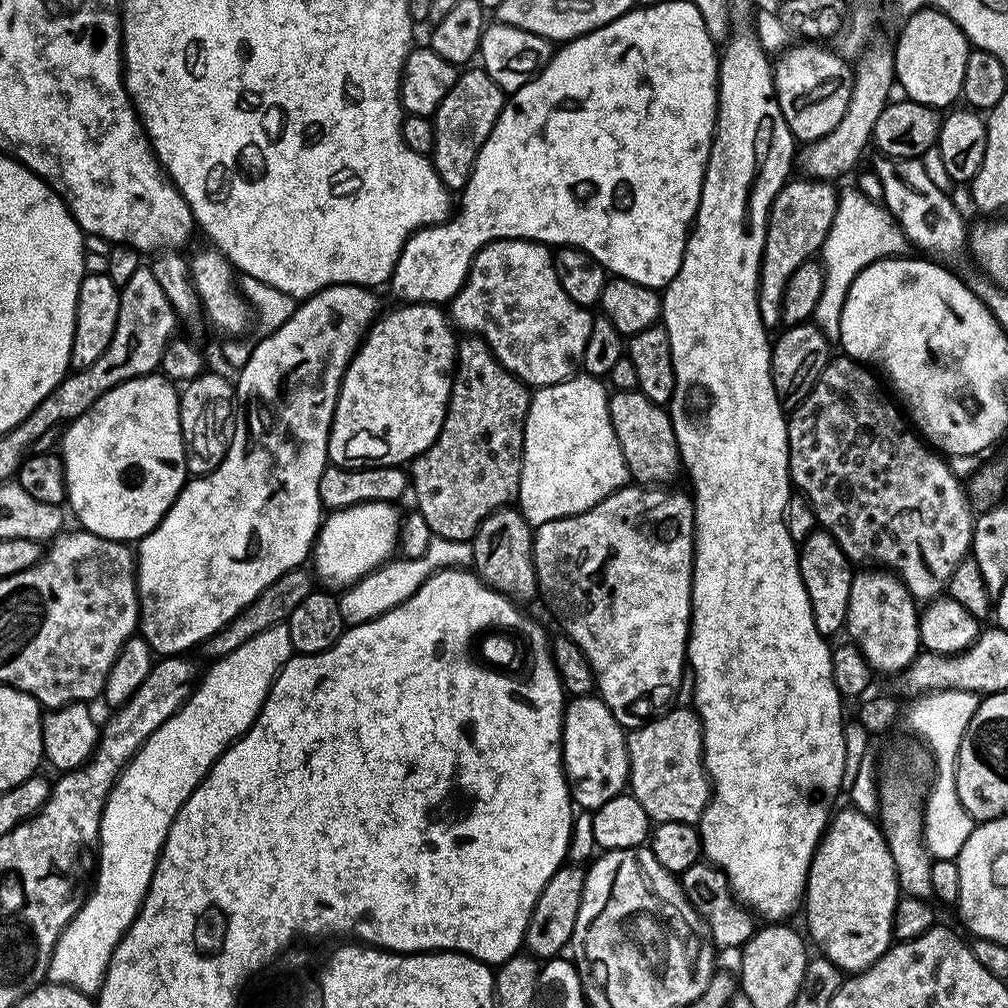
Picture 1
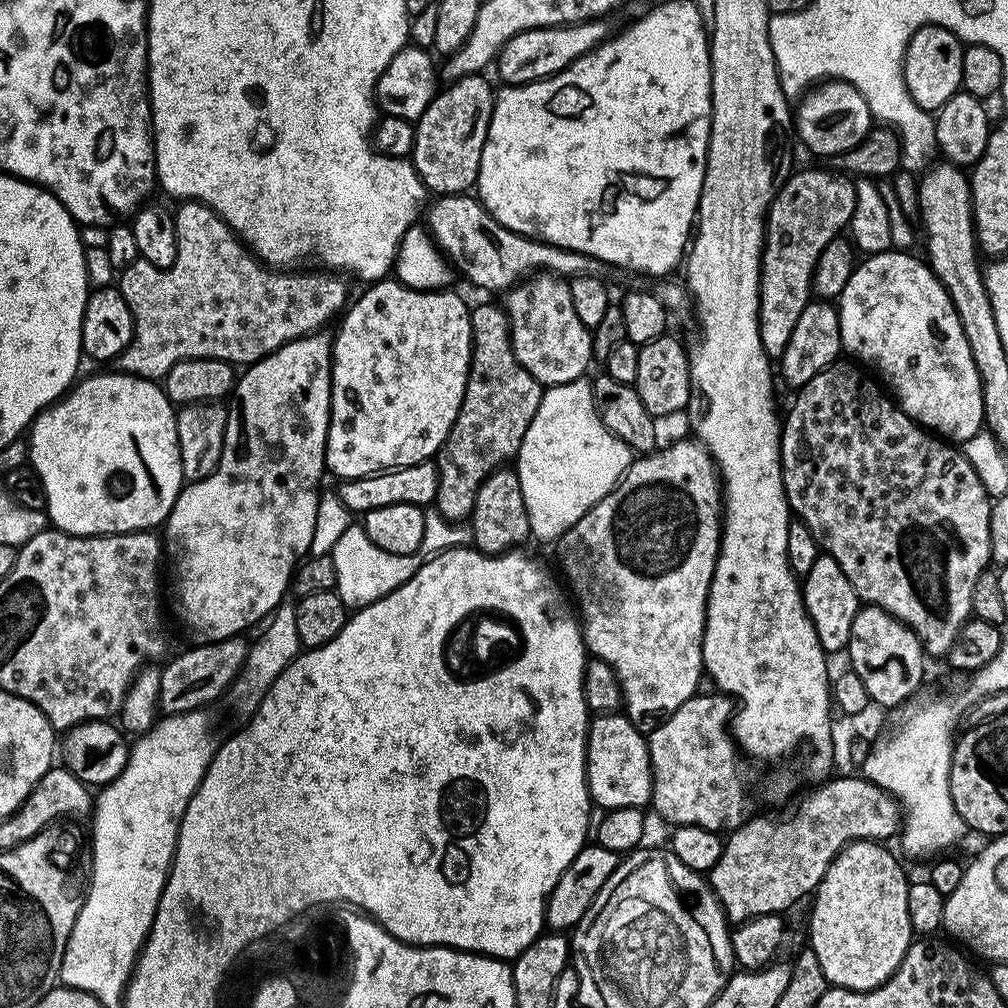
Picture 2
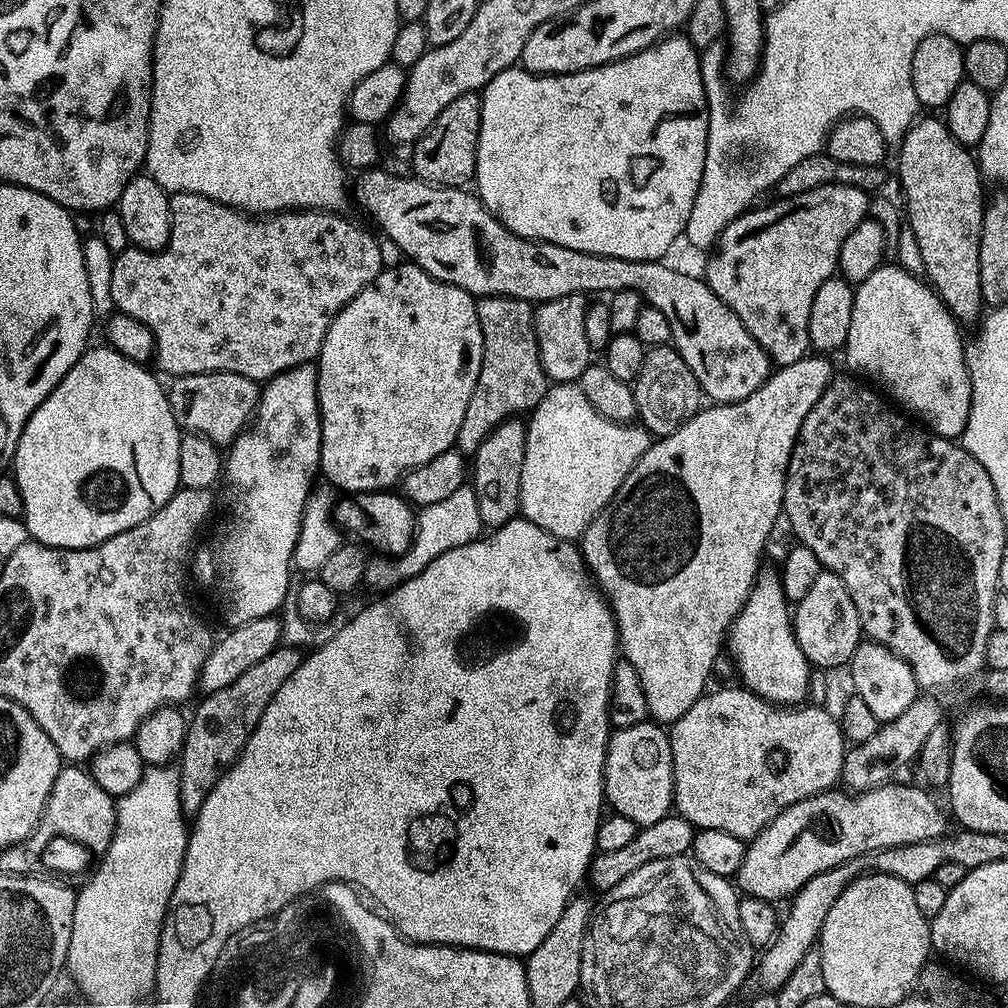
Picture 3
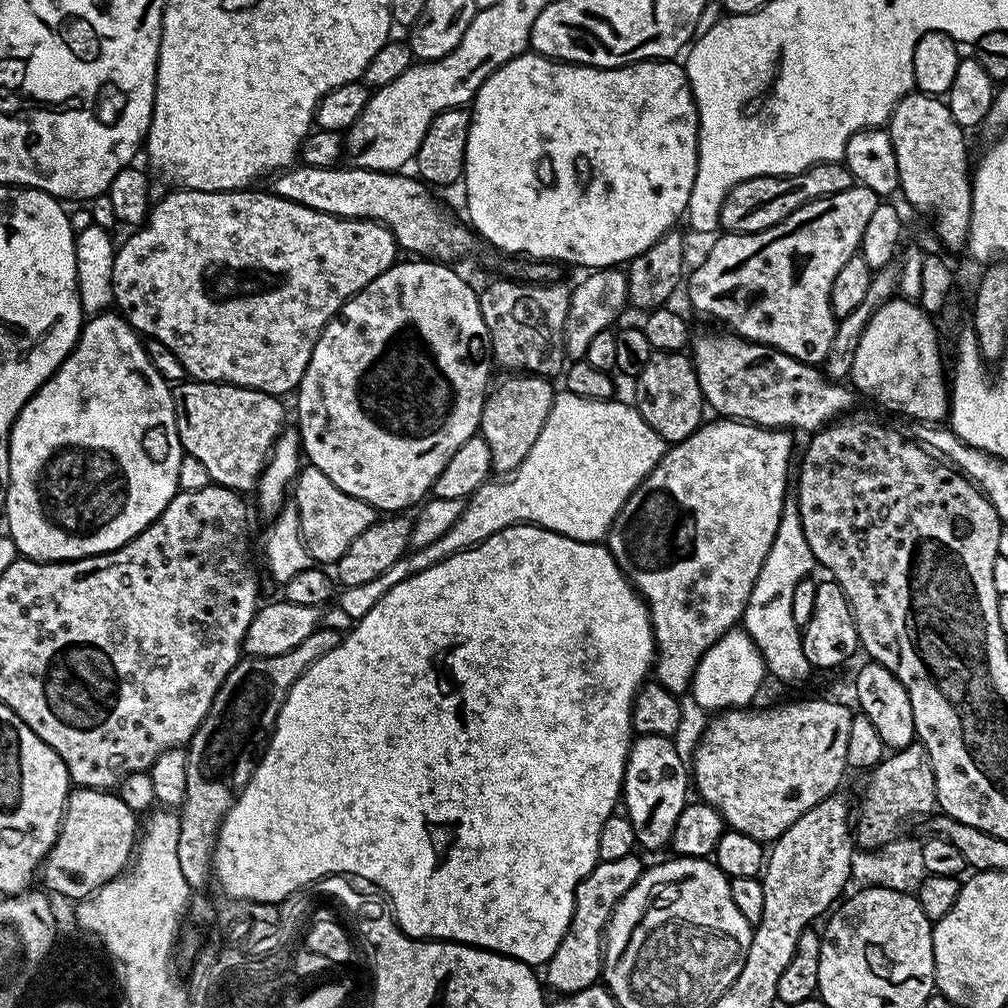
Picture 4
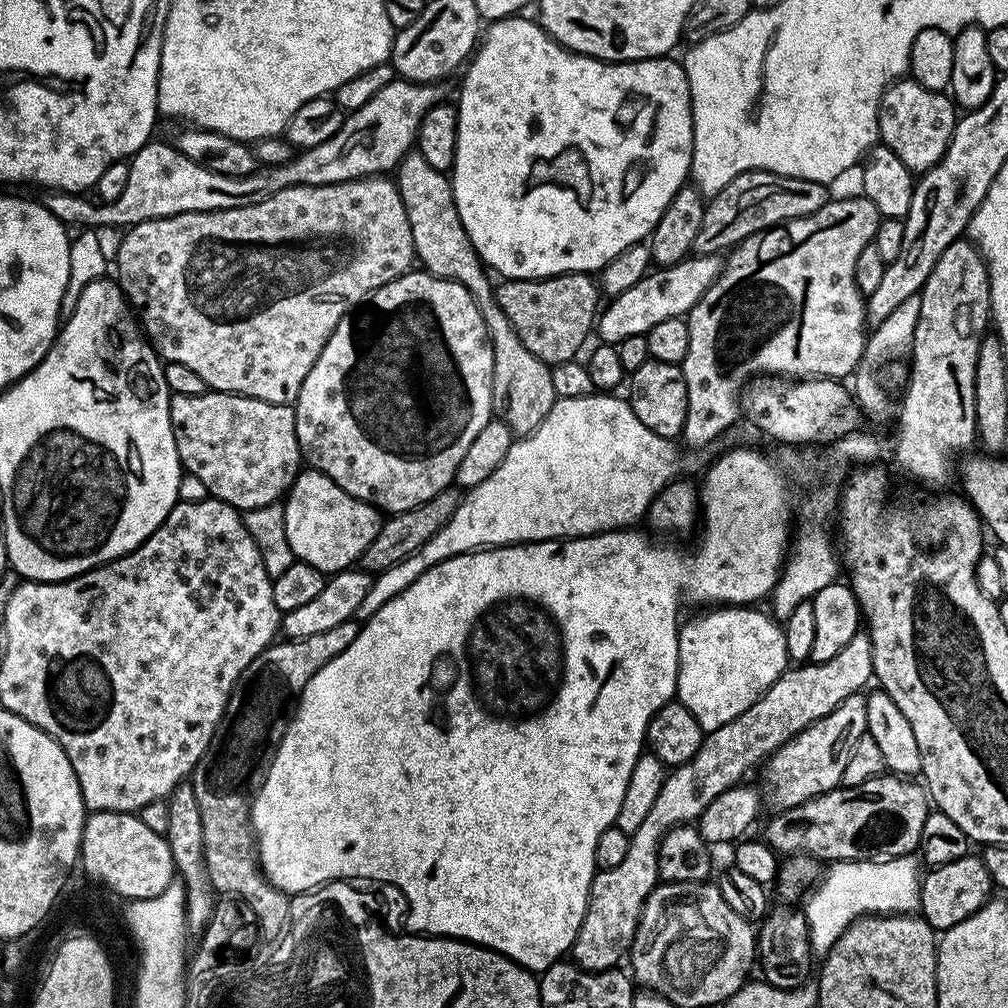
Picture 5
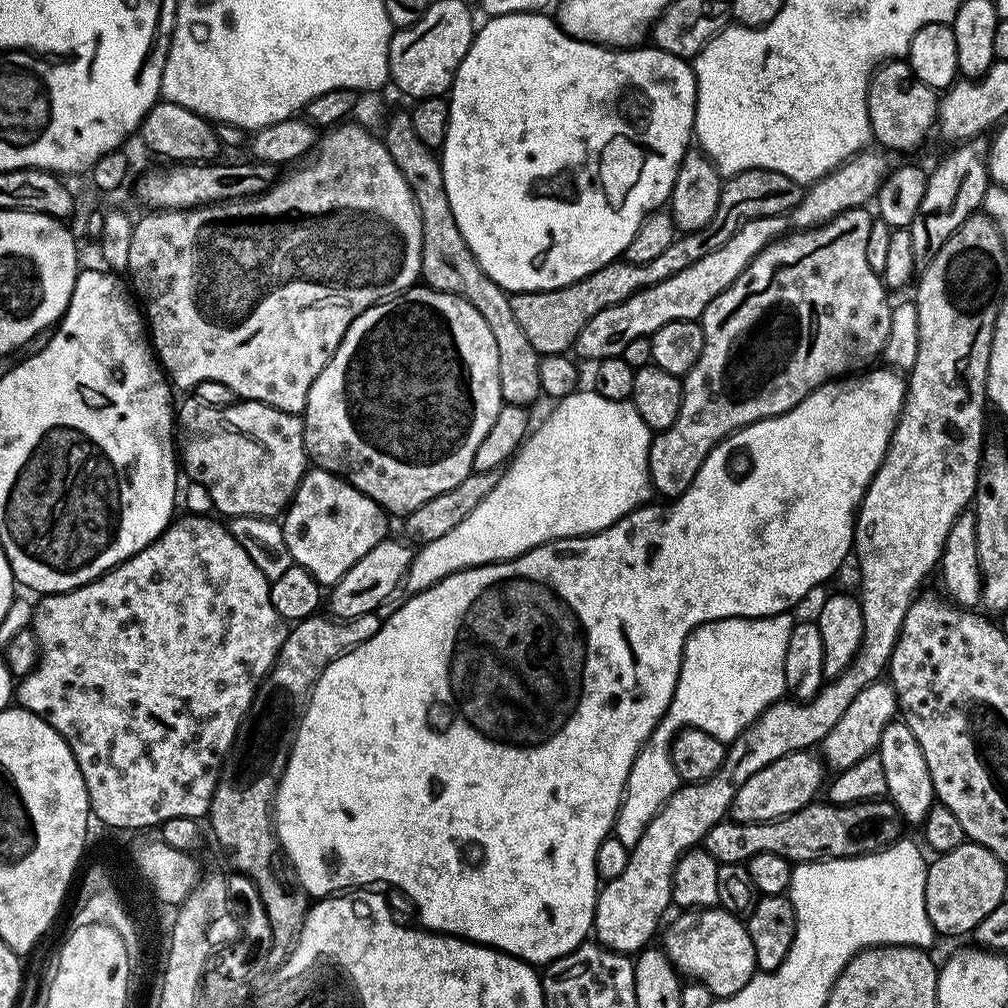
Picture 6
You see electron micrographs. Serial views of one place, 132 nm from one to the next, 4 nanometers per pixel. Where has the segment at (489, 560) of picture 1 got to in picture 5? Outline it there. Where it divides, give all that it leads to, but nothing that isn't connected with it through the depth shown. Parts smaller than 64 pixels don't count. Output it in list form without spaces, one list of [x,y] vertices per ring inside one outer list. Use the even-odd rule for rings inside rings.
[[[413,150],[407,152],[395,168],[394,183],[406,206],[406,218],[410,218],[419,263],[424,263],[421,265],[432,275],[462,285],[476,299],[478,310],[488,323],[488,341],[494,354],[492,411],[495,419],[501,420],[517,437],[529,436],[556,405],[558,397],[554,394],[552,369],[526,350],[522,338],[518,338],[514,326],[510,326],[502,312],[502,306],[498,306],[493,277],[474,250],[470,234],[466,234],[466,226],[462,226],[462,218],[458,218],[449,173],[434,170],[420,152]]]

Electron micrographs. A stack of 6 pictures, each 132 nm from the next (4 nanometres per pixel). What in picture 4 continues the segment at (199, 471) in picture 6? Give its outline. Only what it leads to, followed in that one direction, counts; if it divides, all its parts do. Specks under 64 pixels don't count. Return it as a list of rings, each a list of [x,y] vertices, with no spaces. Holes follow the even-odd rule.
[[[185,379],[172,388],[181,449],[198,458],[209,481],[248,494],[257,487],[273,444],[284,431],[284,403],[279,396],[218,380]]]

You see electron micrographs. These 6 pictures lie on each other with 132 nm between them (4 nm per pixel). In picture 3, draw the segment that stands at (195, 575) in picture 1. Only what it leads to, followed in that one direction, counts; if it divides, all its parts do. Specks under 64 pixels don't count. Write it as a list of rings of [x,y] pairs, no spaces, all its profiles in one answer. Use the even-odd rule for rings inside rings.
[[[299,364],[297,368],[291,368],[285,372],[279,372],[267,381],[260,390],[260,403],[256,405],[256,411],[247,428],[241,432],[240,437],[227,449],[226,452],[226,480],[228,476],[228,504],[232,507],[232,517],[224,528],[224,533],[213,542],[212,548],[197,547],[194,552],[194,576],[204,584],[212,587],[216,600],[220,603],[220,612],[224,620],[232,628],[240,628],[246,622],[254,622],[254,618],[266,618],[277,615],[284,604],[284,599],[289,599],[288,571],[293,571],[293,556],[295,546],[299,538],[300,523],[303,522],[303,508],[308,493],[312,490],[314,481],[318,476],[320,466],[320,403],[318,402],[318,386],[316,385],[317,369],[312,364]]]

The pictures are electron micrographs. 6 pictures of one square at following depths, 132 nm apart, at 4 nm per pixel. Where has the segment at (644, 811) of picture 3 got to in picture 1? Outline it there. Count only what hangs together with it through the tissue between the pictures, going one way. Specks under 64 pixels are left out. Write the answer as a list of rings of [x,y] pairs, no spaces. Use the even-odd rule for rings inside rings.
[[[599,695],[577,696],[567,701],[564,709],[564,775],[568,777],[568,789],[572,792],[572,802],[577,809],[595,810],[610,798],[621,795],[629,787],[630,758],[626,730],[610,714],[610,710]]]

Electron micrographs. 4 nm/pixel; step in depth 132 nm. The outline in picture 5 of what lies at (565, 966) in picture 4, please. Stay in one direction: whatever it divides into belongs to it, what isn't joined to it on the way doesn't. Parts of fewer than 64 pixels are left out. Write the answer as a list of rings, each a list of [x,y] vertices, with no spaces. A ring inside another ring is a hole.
[[[861,630],[834,654],[834,658],[821,664],[804,662],[789,667],[750,710],[742,710],[742,714],[726,722],[726,726],[718,726],[718,730],[707,733],[698,754],[661,779],[660,793],[654,798],[654,806],[650,806],[650,814],[646,814],[642,826],[628,837],[626,859],[614,866],[614,870],[597,871],[593,876],[588,909],[570,949],[576,965],[587,972],[604,972],[617,967],[624,951],[627,953],[631,949],[644,904],[660,880],[658,850],[660,839],[668,829],[699,821],[702,810],[706,810],[718,794],[737,787],[755,764],[763,765],[783,744],[790,742],[790,738],[818,722],[818,718],[826,718],[826,714],[833,712],[846,698],[863,693],[869,687],[868,680],[870,684],[872,679],[872,643],[867,631]]]

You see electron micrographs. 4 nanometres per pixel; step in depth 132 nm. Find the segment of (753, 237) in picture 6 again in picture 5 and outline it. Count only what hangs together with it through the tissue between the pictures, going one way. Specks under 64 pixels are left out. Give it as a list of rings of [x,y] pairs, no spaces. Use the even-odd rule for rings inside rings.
[[[693,255],[677,264],[669,264],[659,270],[649,271],[630,290],[611,297],[612,304],[603,309],[598,316],[599,339],[605,344],[621,344],[627,336],[647,336],[648,331],[658,322],[666,322],[666,318],[675,316],[687,317],[693,306],[710,290],[712,283],[720,277],[722,260],[719,255]],[[660,271],[660,272],[656,272]],[[608,308],[608,309],[607,309]]]

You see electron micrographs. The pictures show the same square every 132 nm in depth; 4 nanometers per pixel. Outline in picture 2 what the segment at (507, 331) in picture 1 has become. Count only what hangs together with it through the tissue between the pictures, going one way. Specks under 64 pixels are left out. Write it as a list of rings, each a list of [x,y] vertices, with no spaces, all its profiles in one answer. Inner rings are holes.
[[[533,274],[503,293],[502,307],[512,327],[514,354],[541,386],[565,384],[587,373],[588,363],[594,360],[592,334],[574,310],[567,279]]]

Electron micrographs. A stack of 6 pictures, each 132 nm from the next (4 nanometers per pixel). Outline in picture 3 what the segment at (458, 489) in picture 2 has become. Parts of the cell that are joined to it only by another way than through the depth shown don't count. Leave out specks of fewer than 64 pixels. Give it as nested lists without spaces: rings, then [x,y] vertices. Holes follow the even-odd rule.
[[[481,296],[476,300],[476,313],[482,330],[484,353],[474,394],[470,394],[470,406],[466,406],[466,418],[462,418],[462,426],[458,426],[456,435],[455,447],[465,454],[476,453],[484,439],[503,420],[531,413],[550,387],[540,361],[533,305],[513,296]]]

